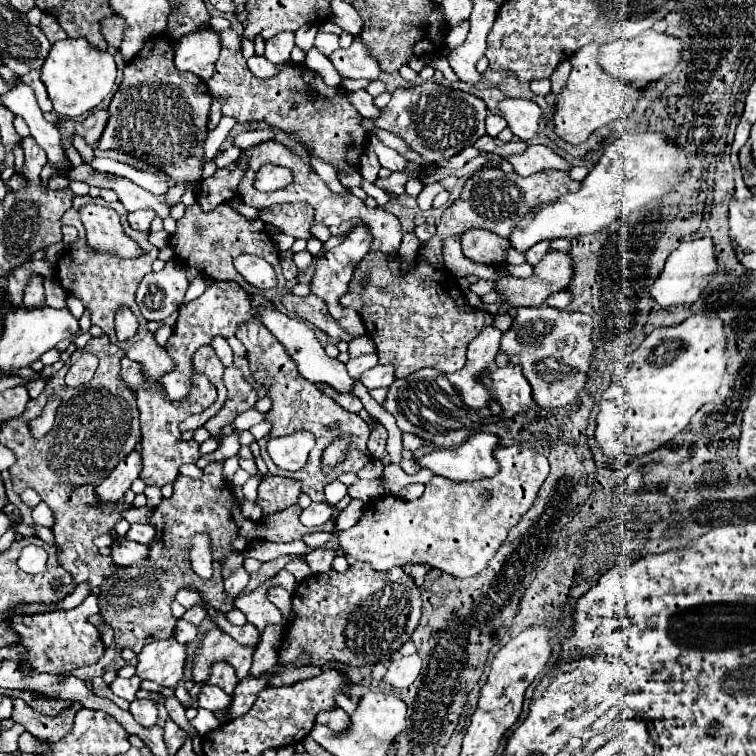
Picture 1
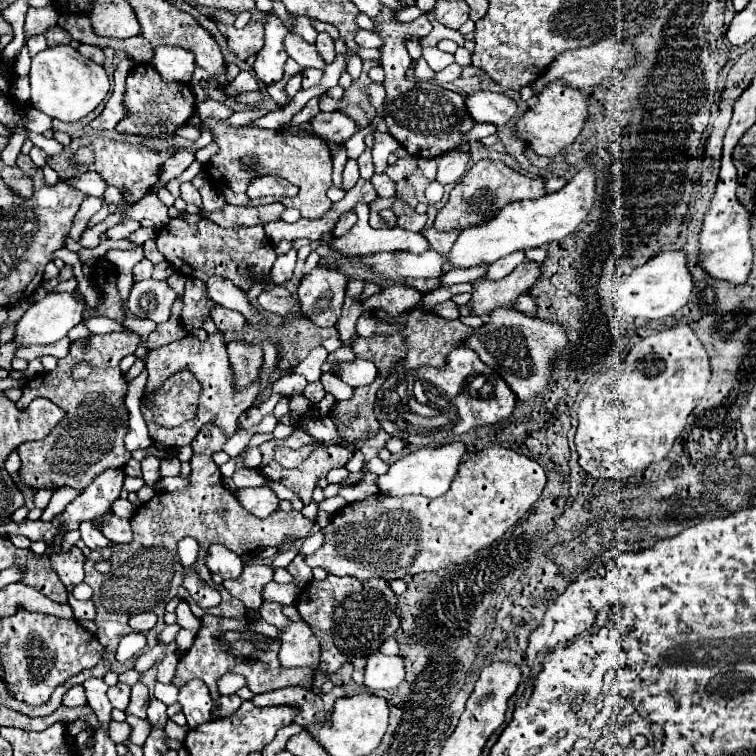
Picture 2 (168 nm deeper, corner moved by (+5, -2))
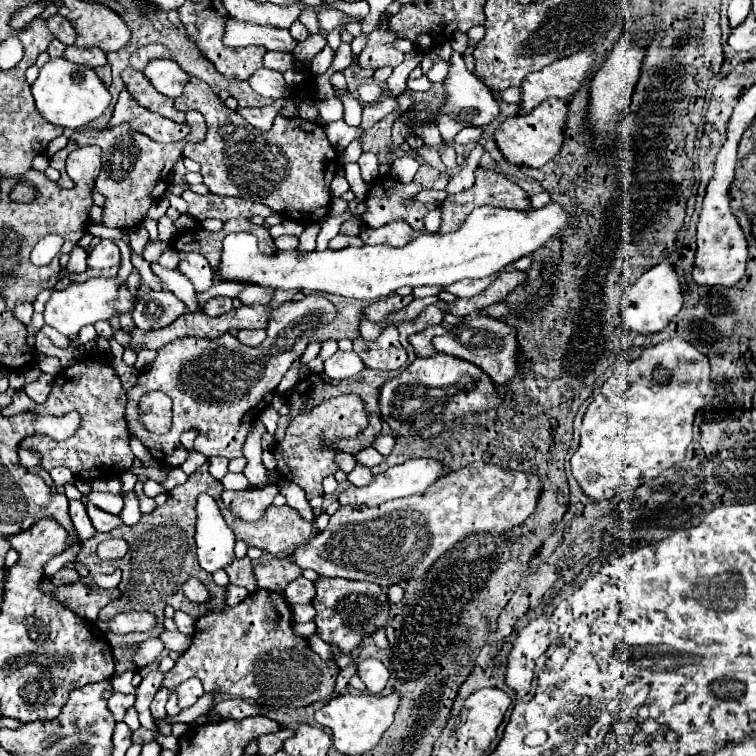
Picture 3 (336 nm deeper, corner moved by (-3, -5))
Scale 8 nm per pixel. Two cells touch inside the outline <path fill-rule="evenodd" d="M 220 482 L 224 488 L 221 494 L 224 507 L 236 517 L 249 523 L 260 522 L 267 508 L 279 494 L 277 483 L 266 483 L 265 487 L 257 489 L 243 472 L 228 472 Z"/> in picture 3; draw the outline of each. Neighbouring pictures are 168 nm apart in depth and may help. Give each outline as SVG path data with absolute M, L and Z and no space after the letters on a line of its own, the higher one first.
M228 472L224 478L221 478L224 490L239 492L240 490L246 490L253 488L254 485L244 476L244 473Z
M277 483L268 484L257 489L256 486L239 492L224 490L221 494L224 507L245 522L260 522L267 508L272 505L279 494Z

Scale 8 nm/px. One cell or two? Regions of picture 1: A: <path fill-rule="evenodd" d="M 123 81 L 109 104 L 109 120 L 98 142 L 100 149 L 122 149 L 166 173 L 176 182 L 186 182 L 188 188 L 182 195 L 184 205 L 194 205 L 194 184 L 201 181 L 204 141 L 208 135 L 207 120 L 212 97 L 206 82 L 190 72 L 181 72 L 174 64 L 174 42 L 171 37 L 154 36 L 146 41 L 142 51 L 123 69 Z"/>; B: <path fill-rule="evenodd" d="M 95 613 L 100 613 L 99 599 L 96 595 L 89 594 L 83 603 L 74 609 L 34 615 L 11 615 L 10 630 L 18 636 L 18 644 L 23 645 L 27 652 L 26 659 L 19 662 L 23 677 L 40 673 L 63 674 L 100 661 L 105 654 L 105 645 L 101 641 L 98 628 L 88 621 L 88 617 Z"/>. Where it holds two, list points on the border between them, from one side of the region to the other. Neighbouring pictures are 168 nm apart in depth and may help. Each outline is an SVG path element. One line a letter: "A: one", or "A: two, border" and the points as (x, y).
A: one
B: one

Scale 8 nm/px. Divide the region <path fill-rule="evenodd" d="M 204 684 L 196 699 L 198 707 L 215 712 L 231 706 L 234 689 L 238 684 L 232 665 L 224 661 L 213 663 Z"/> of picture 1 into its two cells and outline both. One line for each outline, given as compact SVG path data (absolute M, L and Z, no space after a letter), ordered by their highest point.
M220 661L211 665L209 676L205 679L204 684L216 685L220 687L224 693L233 698L234 689L238 684L238 677L232 665Z
M203 685L198 695L199 697L196 699L198 707L213 712L230 707L232 704L232 697L216 685Z

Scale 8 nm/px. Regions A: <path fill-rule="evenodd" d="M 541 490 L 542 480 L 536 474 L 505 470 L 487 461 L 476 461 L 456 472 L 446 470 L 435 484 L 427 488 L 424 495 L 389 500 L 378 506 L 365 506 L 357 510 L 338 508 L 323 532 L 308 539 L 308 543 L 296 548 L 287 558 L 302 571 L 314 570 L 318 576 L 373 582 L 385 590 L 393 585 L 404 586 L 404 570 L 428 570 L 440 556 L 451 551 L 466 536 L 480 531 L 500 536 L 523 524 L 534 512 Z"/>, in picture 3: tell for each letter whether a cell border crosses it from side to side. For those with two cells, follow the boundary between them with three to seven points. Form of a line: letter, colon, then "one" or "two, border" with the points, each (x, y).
A: one

